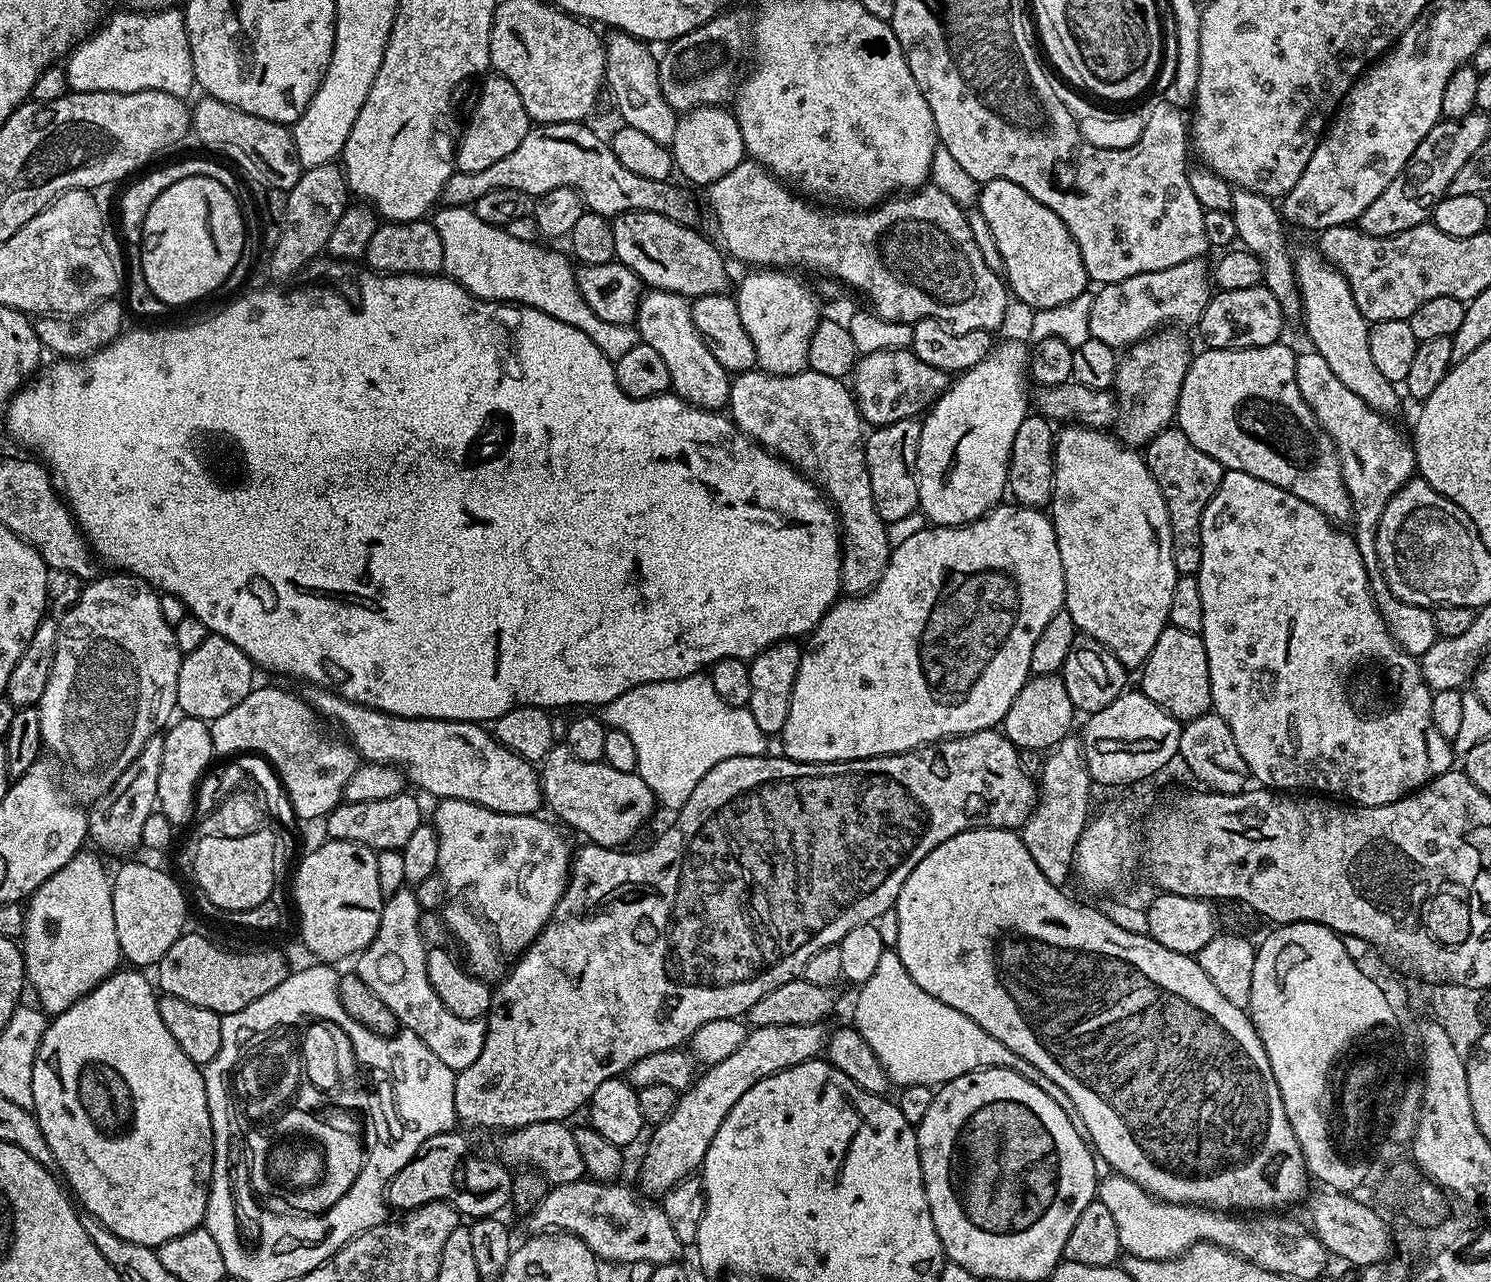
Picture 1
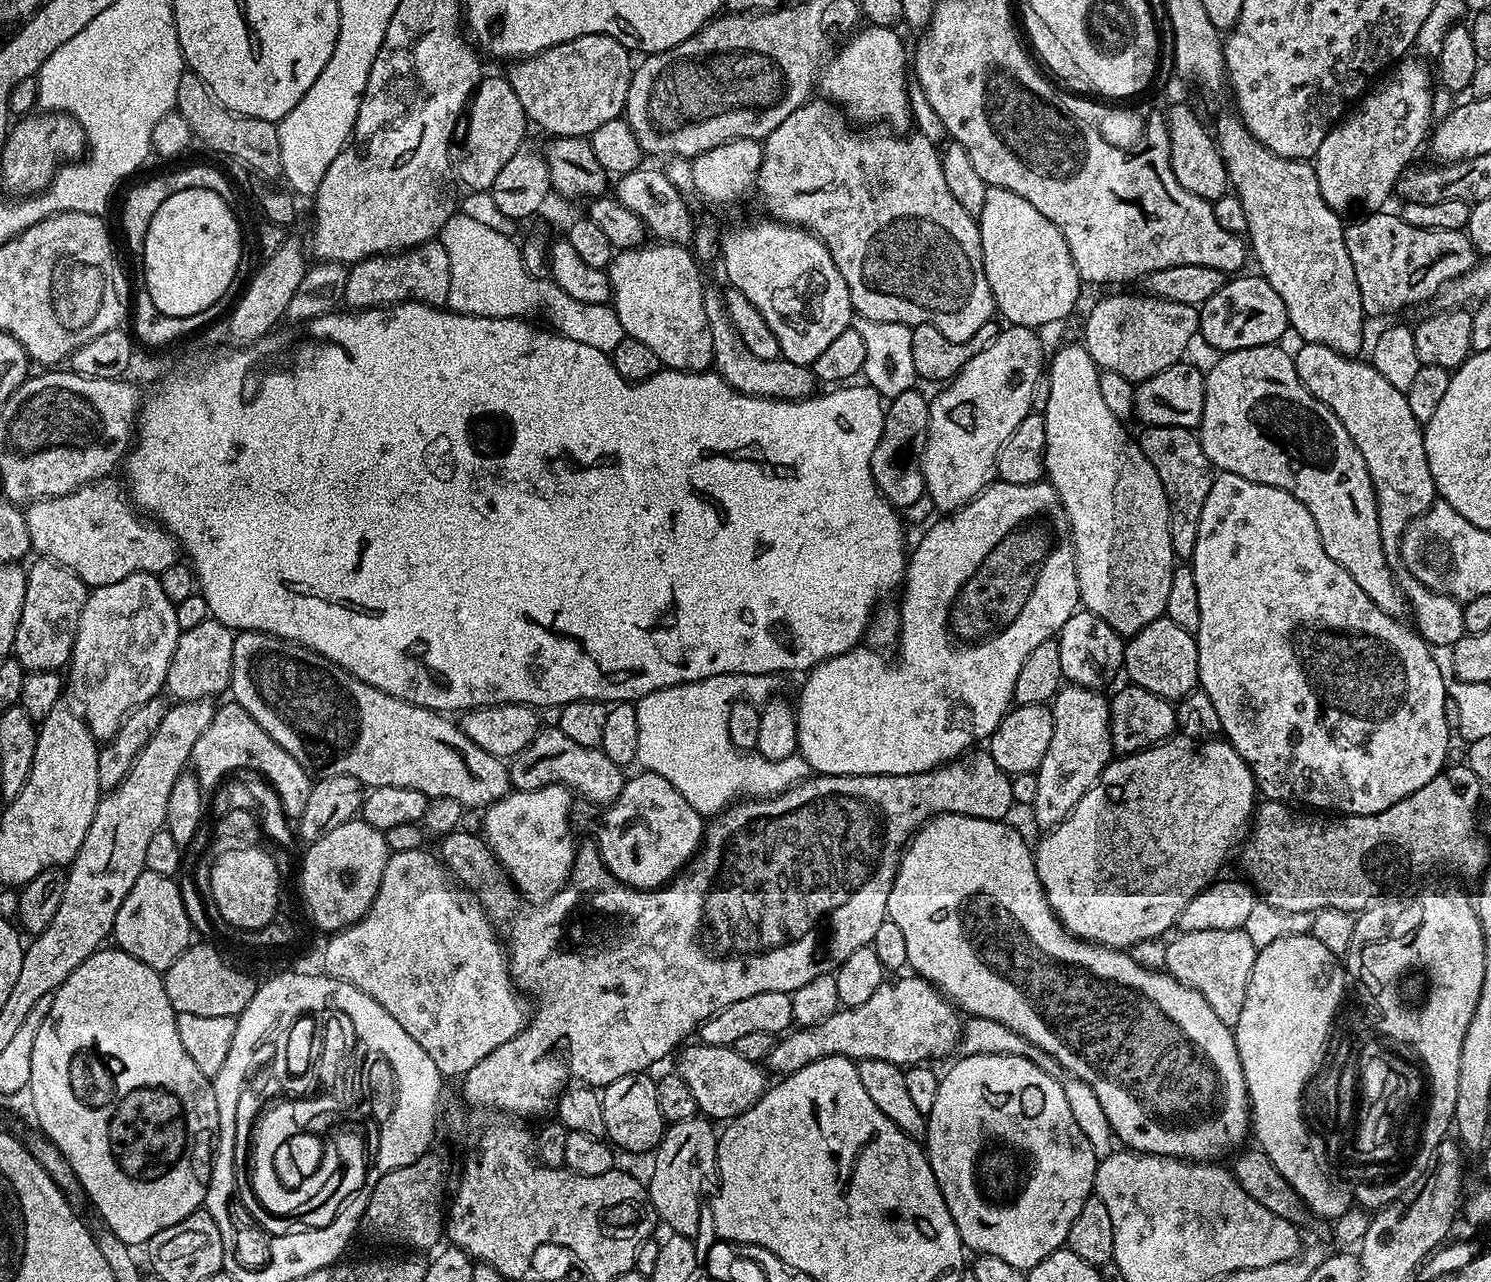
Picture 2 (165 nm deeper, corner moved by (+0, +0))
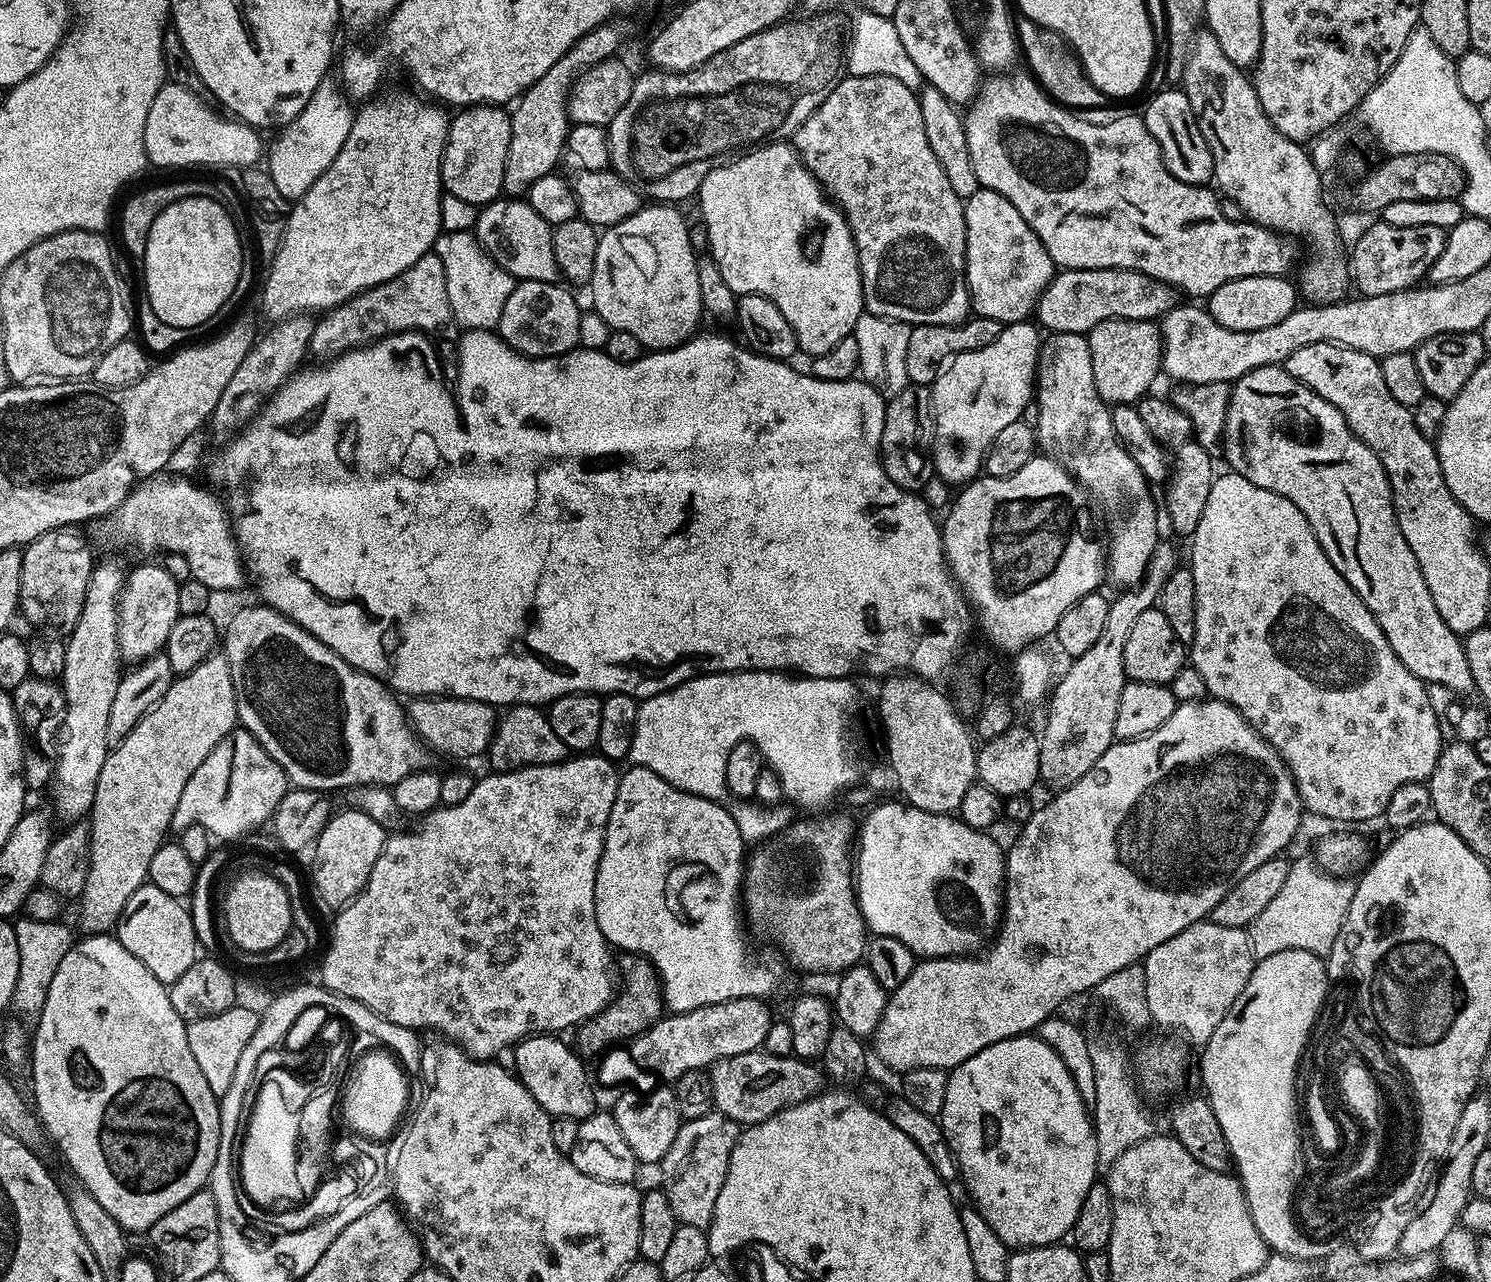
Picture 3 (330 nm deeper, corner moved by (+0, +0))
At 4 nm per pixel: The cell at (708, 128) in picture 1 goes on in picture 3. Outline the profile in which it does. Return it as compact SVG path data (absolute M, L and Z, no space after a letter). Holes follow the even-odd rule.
M788 142L753 147L739 158L705 172L698 193L700 216L712 247L710 255L726 286L737 297L758 294L770 298L790 322L799 351L808 352L809 357L834 350L842 338L855 333L856 323L866 312L856 238L843 211L832 205L827 195L825 185Z

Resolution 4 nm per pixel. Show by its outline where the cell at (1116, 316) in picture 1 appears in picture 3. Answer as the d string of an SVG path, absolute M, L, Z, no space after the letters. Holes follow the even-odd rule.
M1107 320L1087 333L1090 362L1094 366L1094 386L1101 400L1108 406L1135 405L1156 380L1162 366L1162 338L1157 325L1151 320Z

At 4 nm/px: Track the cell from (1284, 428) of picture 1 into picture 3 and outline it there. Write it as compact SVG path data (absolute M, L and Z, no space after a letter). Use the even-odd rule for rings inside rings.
M1271 364L1252 370L1232 384L1225 431L1226 444L1232 447L1232 456L1236 459L1235 471L1243 472L1254 486L1262 486L1262 490L1290 498L1290 502L1306 514L1306 522L1310 522L1326 558L1334 562L1338 574L1342 574L1358 598L1362 598L1402 666L1425 685L1441 684L1452 692L1471 693L1474 685L1461 637L1452 632L1442 620L1442 614L1438 614L1426 578L1422 578L1418 558L1414 558L1414 550L1410 550L1406 538L1402 538L1386 470L1374 450L1352 433L1344 415L1326 402L1326 398L1295 380L1283 366Z

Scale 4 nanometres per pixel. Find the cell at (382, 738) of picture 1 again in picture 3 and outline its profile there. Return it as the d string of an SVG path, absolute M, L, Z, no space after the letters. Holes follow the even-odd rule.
M257 602L257 604L250 605L249 608L238 609L229 618L228 629L225 632L223 629L222 632L222 642L223 638L222 655L228 660L230 678L234 678L236 714L239 723L258 741L262 750L266 750L266 754L270 754L270 758L274 758L274 762L286 774L289 785L307 788L309 792L317 794L328 794L324 792L332 792L335 788L347 790L362 784L391 786L402 778L406 778L408 772L413 771L412 740L414 741L414 738L410 733L409 725L405 722L401 705L400 708L396 705L397 697L380 681L375 680L373 676L367 676L366 673L359 672L357 668L351 668L341 656L334 654L334 650L330 650L321 640L314 638L314 634L310 634L302 626L295 624L289 616L283 616L277 608L269 608L263 603Z

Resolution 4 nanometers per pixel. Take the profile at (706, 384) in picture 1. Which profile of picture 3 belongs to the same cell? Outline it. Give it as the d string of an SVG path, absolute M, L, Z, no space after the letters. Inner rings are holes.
M664 202L641 206L634 214L599 233L596 241L594 274L590 291L591 307L613 330L626 330L648 350L676 348L697 331L700 312L705 311L698 286L698 252L692 249L692 236L679 207Z

